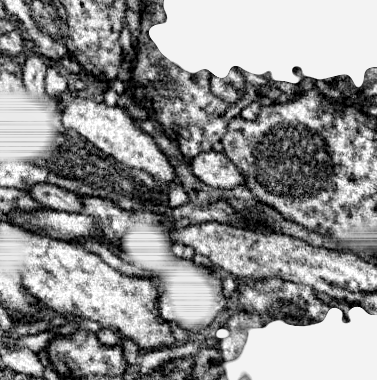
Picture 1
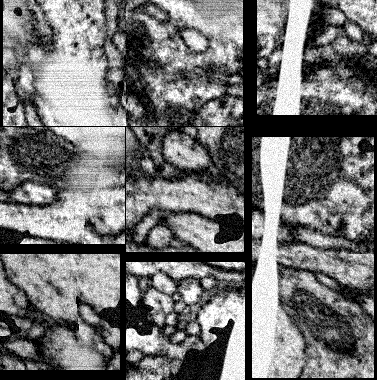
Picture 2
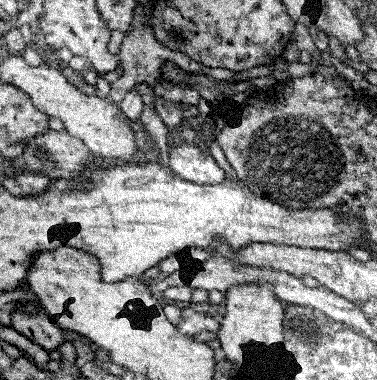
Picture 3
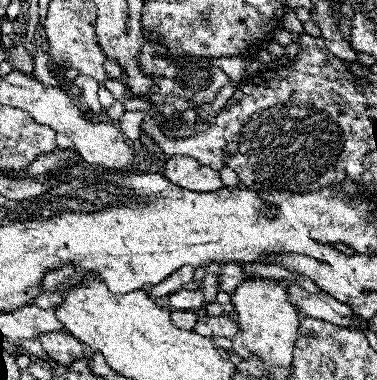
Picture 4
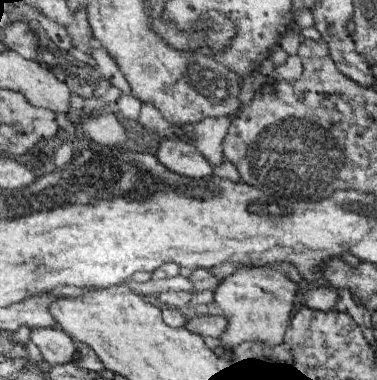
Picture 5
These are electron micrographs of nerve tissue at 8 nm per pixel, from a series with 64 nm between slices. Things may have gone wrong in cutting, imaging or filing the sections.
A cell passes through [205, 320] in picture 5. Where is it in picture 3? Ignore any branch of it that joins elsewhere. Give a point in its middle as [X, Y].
[192, 322]

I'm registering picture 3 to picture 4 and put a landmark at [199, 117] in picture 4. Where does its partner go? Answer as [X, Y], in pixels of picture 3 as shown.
[199, 103]

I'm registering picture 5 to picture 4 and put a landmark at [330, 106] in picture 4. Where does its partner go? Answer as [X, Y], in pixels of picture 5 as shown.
[331, 122]

